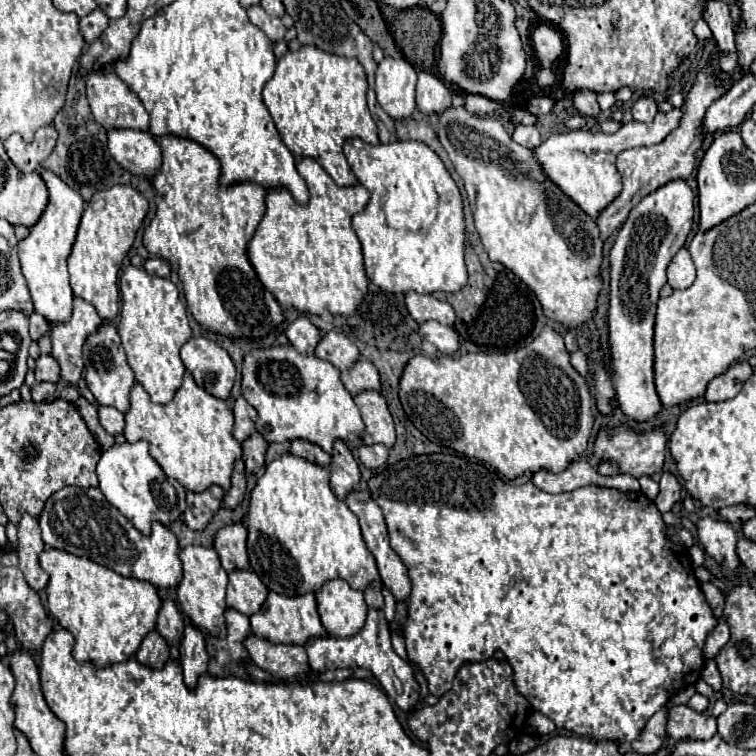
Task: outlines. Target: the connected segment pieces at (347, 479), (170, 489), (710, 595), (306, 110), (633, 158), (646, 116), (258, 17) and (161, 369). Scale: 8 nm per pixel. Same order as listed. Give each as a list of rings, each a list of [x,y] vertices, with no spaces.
[[[338,440],[334,444],[334,452],[332,452],[330,486],[332,486],[334,494],[340,500],[344,500],[356,488],[356,484],[360,484],[358,462],[354,460],[352,452],[348,450],[348,446],[342,440]]]
[[[144,440],[136,444],[130,444],[130,442],[114,444],[112,448],[104,450],[98,462],[96,474],[100,480],[98,488],[102,490],[106,500],[112,506],[116,506],[144,536],[150,534],[152,522],[170,526],[186,510],[186,490],[176,480],[172,478],[166,480],[164,470],[150,456],[148,444]]]
[[[702,584],[702,588],[704,588],[704,594],[706,594],[708,604],[714,610],[714,616],[720,618],[722,616],[722,610],[724,610],[724,594],[714,584]]]
[[[302,46],[298,52],[288,52],[278,60],[272,80],[264,86],[264,104],[268,106],[286,148],[296,158],[312,158],[332,176],[338,186],[354,186],[358,180],[344,158],[344,142],[348,138],[360,138],[368,144],[380,144],[376,124],[366,106],[366,88],[366,74],[358,60],[328,54],[314,46]]]
[[[704,66],[698,74],[696,80],[690,88],[690,92],[686,94],[686,100],[682,104],[682,118],[676,130],[672,130],[660,144],[654,146],[640,146],[640,148],[630,148],[630,150],[622,150],[616,156],[616,168],[622,174],[622,192],[620,196],[606,206],[606,210],[598,216],[598,228],[600,228],[600,236],[602,240],[606,240],[612,232],[616,232],[622,226],[622,220],[626,220],[630,208],[634,208],[634,204],[638,204],[638,200],[642,200],[642,196],[648,196],[650,192],[654,192],[654,188],[660,188],[662,184],[676,180],[676,178],[688,178],[694,170],[696,164],[696,154],[702,148],[704,142],[704,134],[702,134],[702,120],[706,110],[710,108],[712,102],[716,102],[730,86],[736,84],[736,76],[730,76],[726,72],[722,72],[720,68],[712,68],[712,66]]]
[[[652,94],[638,96],[638,100],[632,106],[632,116],[638,122],[650,122],[650,120],[654,120],[656,112],[658,112],[658,102],[656,102],[656,98]]]
[[[252,6],[252,8],[248,10],[248,16],[250,16],[252,24],[256,24],[256,26],[258,26],[258,28],[260,28],[272,42],[280,42],[280,40],[284,40],[286,26],[282,24],[280,18],[266,14],[260,6]]]
[[[126,266],[120,278],[120,294],[122,314],[118,334],[122,338],[128,364],[136,374],[136,382],[140,382],[150,394],[150,400],[154,400],[156,404],[168,404],[180,388],[186,372],[178,352],[182,344],[192,336],[180,292],[166,278],[150,276],[144,268]]]

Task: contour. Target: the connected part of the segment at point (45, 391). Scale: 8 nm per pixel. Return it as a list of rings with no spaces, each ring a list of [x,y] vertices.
[[[40,382],[36,388],[32,388],[32,400],[34,402],[50,402],[58,396],[58,388],[50,382]]]

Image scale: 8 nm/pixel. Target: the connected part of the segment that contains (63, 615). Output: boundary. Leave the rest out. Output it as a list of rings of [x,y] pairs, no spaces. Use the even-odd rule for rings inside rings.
[[[54,548],[40,554],[40,566],[50,574],[48,612],[74,634],[76,662],[90,662],[96,668],[126,662],[136,654],[144,636],[156,628],[162,600],[150,582],[124,578],[106,566]]]

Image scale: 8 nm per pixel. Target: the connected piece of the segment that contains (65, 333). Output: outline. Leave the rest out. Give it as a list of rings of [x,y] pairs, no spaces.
[[[74,298],[74,314],[68,324],[50,324],[52,356],[62,368],[62,380],[76,384],[82,378],[82,346],[102,324],[96,308],[82,298]]]

